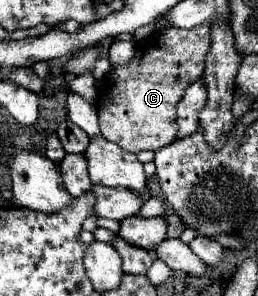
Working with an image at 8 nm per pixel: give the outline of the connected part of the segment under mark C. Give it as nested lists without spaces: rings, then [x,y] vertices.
[[[197,26],[191,30],[169,28],[165,32],[153,32],[137,46],[137,58],[129,66],[111,66],[113,90],[105,92],[105,100],[99,100],[99,128],[103,138],[119,144],[127,152],[159,150],[175,140],[177,124],[171,122],[177,102],[183,98],[189,84],[203,76],[205,58],[211,50],[209,26]]]

